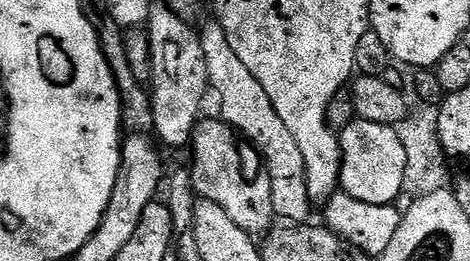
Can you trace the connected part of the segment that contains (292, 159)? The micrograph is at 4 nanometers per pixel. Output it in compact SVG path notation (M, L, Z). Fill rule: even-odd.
M215 19L209 21L208 26L205 24L199 30L199 35L202 51L206 55L208 84L214 97L216 93L217 99L220 100L219 116L226 124L231 125L245 142L248 140L260 152L260 157L264 160L263 168L270 175L270 187L272 188L274 211L277 218L283 219L285 217L283 220L288 223L307 222L311 218L308 216L311 215L312 209L314 209L314 203L310 199L308 188L306 187L306 163L302 163L302 151L298 148L294 135L290 135L289 129L286 128L286 123L282 123L282 118L278 116L278 111L274 111L274 103L270 103L270 95L266 95L266 90L263 89L262 83L258 83L258 79L254 79L254 75L250 75L250 71L243 65L242 59L238 59L234 47L230 47L230 39L226 39L226 31L222 31L219 21Z

